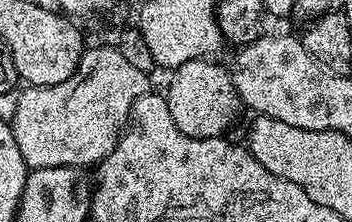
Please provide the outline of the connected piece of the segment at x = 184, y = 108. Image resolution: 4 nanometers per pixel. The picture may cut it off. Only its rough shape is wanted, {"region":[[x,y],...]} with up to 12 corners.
{"region":[[201,58],[164,92],[187,137],[218,137],[242,105],[232,76]]}

